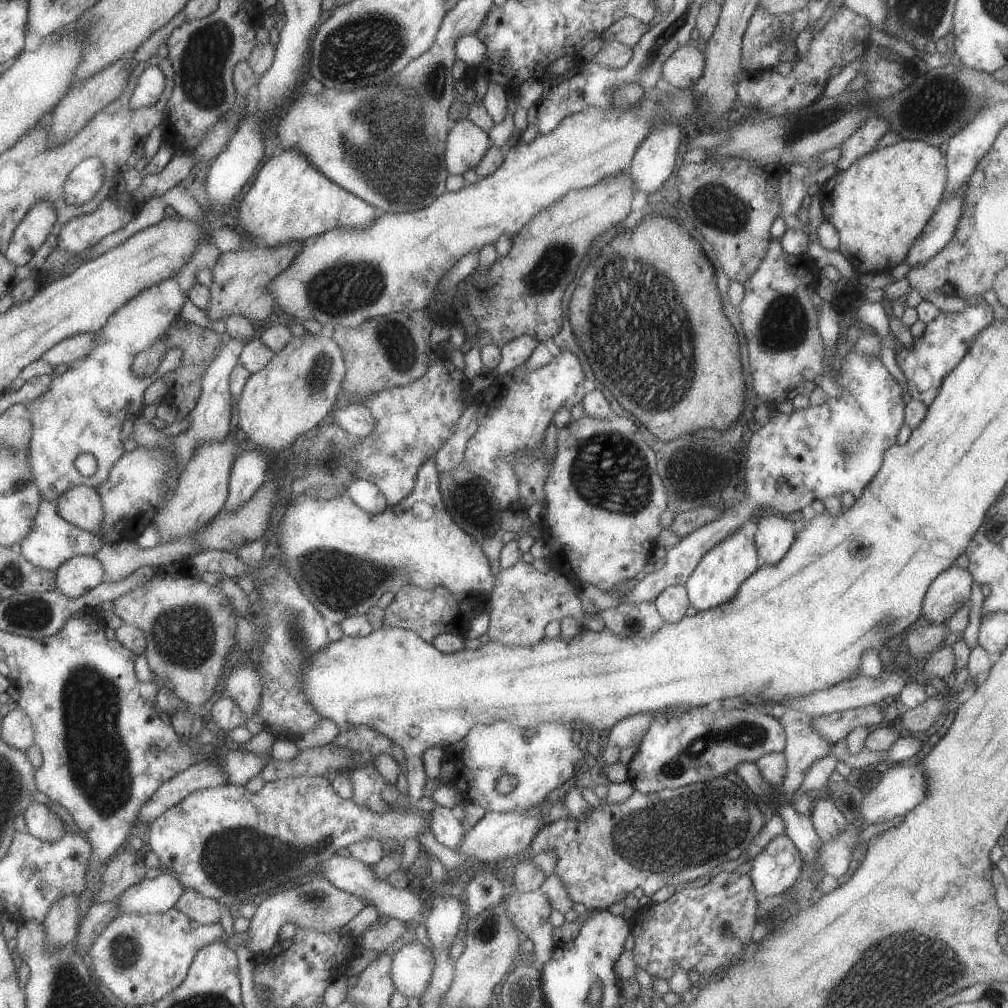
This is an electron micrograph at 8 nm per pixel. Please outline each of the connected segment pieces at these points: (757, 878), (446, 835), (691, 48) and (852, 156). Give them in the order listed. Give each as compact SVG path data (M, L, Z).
M785 833L772 838L749 862L752 867L748 875L757 898L790 889L803 864L799 851Z
M435 803L429 812L428 828L439 844L457 851L466 829L461 826L458 820L455 820L455 816L451 814L451 811L452 809Z
M700 43L680 46L667 57L662 66L662 77L670 89L685 91L692 87L704 71L705 55Z
M871 116L840 146L841 157L836 163L836 171L844 171L859 157L873 152L877 148L879 138L889 130L888 122L881 117Z

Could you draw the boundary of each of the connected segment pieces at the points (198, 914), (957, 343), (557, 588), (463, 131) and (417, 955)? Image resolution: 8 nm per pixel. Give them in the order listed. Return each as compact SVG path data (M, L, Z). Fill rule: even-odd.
M186 889L176 907L204 925L219 923L223 916L223 905L218 900L203 896L197 889Z
M986 302L969 306L960 313L940 312L932 321L924 325L924 333L914 338L910 347L897 343L896 365L903 373L907 394L926 407L937 396L939 386L946 374L949 374L965 356L970 342L977 333L993 320L993 311Z
M517 561L511 568L500 569L494 576L492 589L487 600L489 624L487 636L490 641L515 647L531 646L544 637L544 628L551 621L560 621L564 616L577 620L583 626L583 610L577 596L578 586L571 578L555 568L541 573L531 564Z
M459 119L448 132L447 144L444 150L444 163L449 175L462 175L469 169L479 166L484 152L491 146L489 136L484 130L477 128L469 119Z
M415 938L405 943L394 953L392 979L396 990L407 998L421 997L433 967L433 955L429 948Z

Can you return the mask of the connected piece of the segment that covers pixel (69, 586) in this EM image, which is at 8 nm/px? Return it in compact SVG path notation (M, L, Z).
M81 555L69 559L58 568L58 589L65 596L76 599L106 582L105 565L96 556Z

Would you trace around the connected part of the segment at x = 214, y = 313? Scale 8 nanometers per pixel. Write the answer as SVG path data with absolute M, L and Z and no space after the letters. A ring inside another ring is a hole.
M289 243L280 247L259 246L222 253L213 274L211 302L205 312L210 320L225 320L231 315L243 315L252 320L267 320L276 310L276 300L269 288L273 280L292 266L304 244Z

